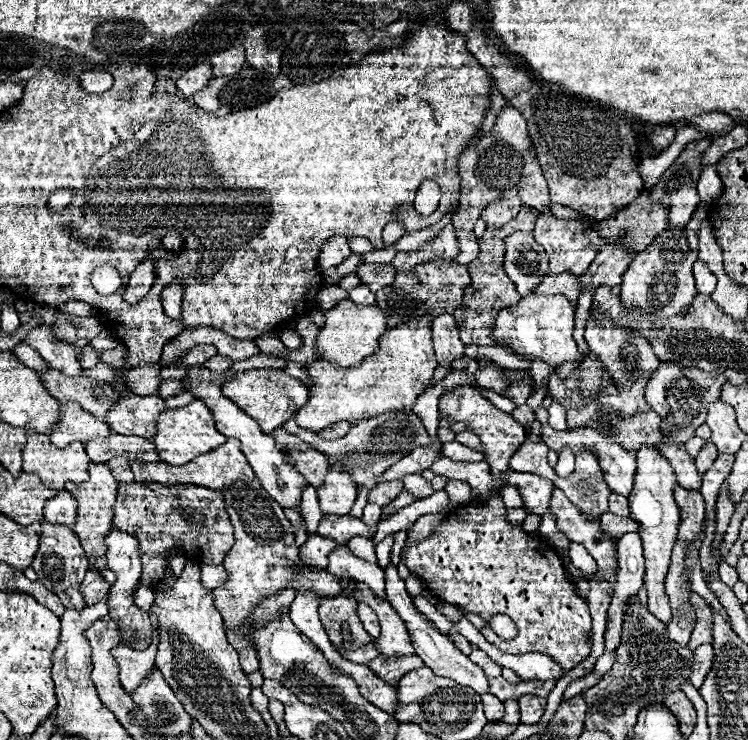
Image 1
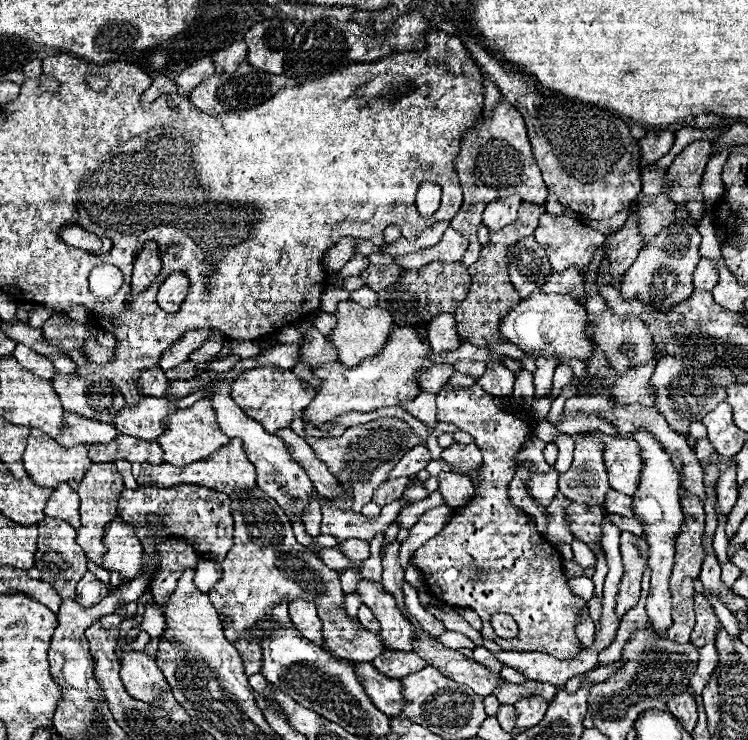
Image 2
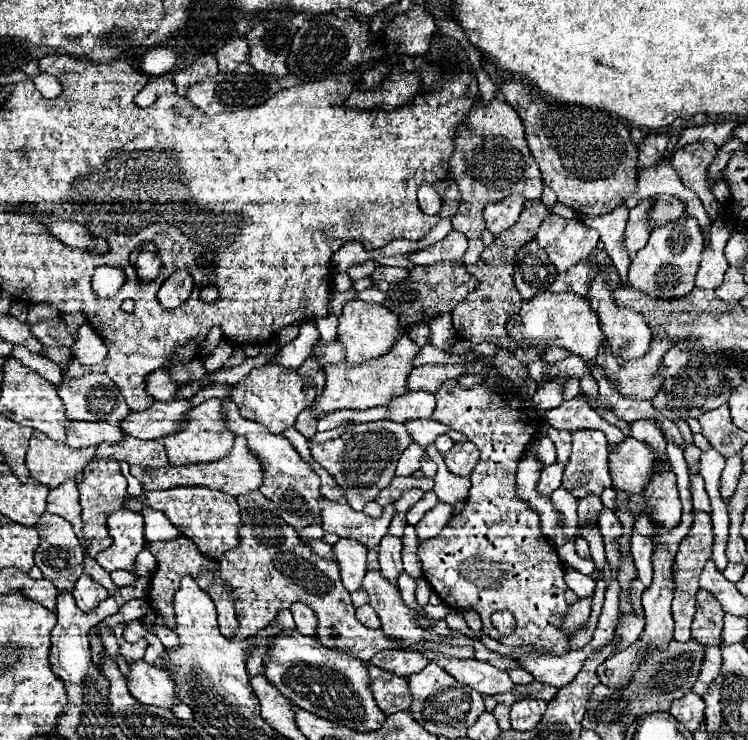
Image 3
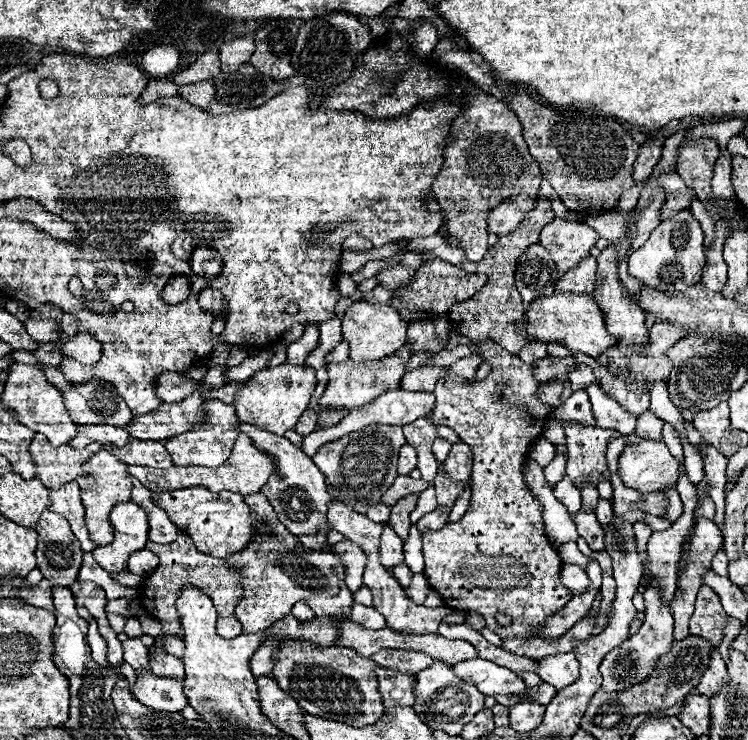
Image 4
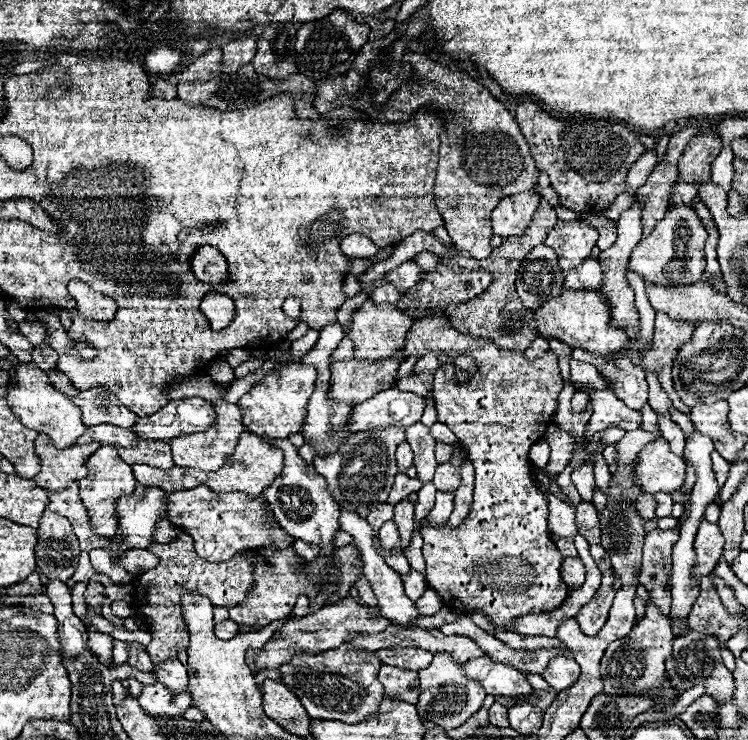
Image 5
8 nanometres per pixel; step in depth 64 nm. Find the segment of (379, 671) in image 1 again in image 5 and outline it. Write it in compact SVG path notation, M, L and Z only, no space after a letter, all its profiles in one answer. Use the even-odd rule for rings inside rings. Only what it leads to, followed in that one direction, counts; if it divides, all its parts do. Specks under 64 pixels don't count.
M384 648L376 652L376 656L386 666L396 666L414 672L428 668L428 664L432 662L432 654L422 648Z

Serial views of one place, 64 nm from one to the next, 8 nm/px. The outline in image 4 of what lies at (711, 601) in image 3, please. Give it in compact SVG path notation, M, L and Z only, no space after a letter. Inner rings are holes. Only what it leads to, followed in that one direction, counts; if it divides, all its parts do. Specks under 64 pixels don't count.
M704 584L698 592L696 610L690 618L690 634L712 642L714 646L720 646L722 644L722 630L724 630L726 622L728 622L728 616L722 610L718 596L712 592L712 588L708 588Z

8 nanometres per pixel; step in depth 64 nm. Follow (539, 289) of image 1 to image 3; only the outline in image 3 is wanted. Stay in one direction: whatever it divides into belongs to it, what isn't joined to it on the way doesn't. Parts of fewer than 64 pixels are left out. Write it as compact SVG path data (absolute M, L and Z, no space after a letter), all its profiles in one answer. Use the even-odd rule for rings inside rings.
M590 260L586 262L580 262L572 268L568 268L566 272L558 274L556 280L548 286L550 292L574 292L576 296L586 296L588 294L588 288L590 288Z

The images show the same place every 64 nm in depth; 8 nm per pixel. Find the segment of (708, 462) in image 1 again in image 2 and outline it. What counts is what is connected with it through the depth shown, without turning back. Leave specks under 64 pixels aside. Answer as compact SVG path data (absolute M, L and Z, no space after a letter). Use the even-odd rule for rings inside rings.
M704 438L704 440L698 440L698 446L696 446L696 456L698 456L698 460L704 462L704 460L708 460L712 454L714 454L712 444L710 444L706 438Z

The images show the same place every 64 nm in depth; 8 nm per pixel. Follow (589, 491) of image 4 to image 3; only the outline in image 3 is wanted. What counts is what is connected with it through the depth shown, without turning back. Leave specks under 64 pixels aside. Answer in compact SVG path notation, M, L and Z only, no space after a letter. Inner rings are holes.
M586 496L578 500L578 528L584 526L586 522L596 522L600 510L602 510L602 502L596 496Z

